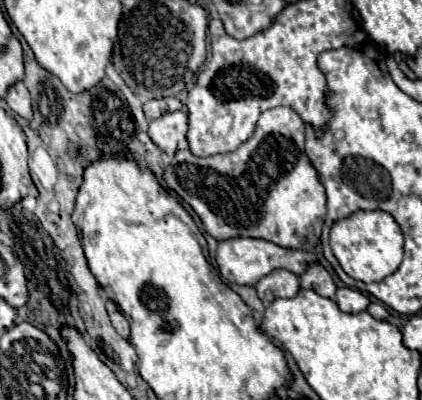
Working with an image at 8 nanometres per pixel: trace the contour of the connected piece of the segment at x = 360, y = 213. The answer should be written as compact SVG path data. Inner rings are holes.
M356 210L354 214L332 224L330 246L342 270L350 278L370 284L384 280L400 266L404 240L400 226L390 214L384 214L382 210Z

